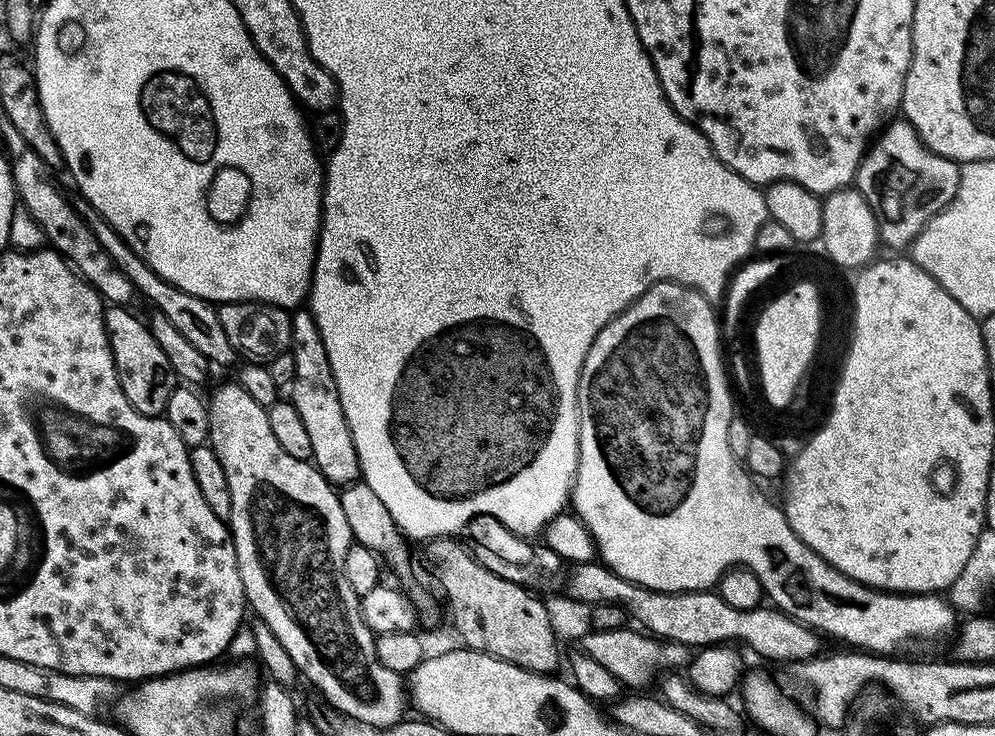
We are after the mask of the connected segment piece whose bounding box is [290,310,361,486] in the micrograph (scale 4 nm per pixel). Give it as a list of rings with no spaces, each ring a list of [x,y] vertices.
[[[296,310],[292,312],[292,346],[294,354],[294,378],[290,385],[290,403],[298,414],[302,414],[302,422],[306,426],[312,447],[312,460],[317,470],[326,477],[333,486],[347,486],[361,479],[360,463],[354,446],[354,438],[350,434],[350,426],[346,422],[346,414],[342,410],[342,398],[338,398],[338,386],[334,382],[334,370],[330,370],[330,358],[326,354],[326,342],[322,342],[322,334],[316,325],[311,311]]]

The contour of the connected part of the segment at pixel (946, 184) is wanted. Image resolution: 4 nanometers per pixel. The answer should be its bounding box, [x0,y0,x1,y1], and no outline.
[855,118,960,249]

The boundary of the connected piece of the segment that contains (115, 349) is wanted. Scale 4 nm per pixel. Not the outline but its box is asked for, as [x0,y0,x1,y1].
[104,306,178,417]

